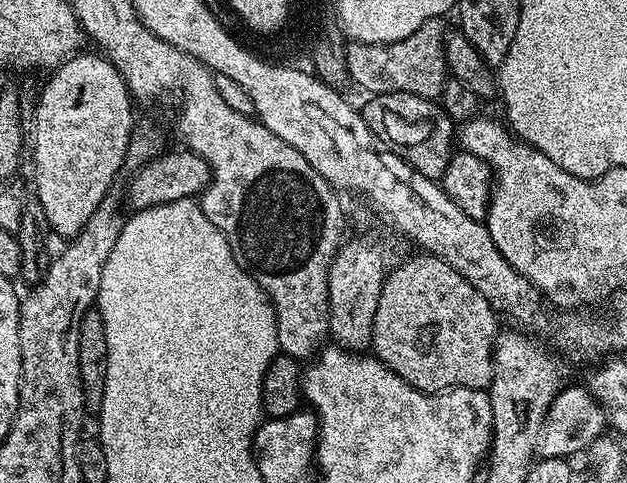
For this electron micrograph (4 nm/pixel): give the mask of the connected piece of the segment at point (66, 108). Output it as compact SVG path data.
M77 53L55 68L43 84L37 105L38 149L37 177L38 197L46 211L49 228L60 235L75 237L90 221L90 213L113 190L112 182L124 167L128 143L132 140L133 96L118 69L103 54L84 55Z

